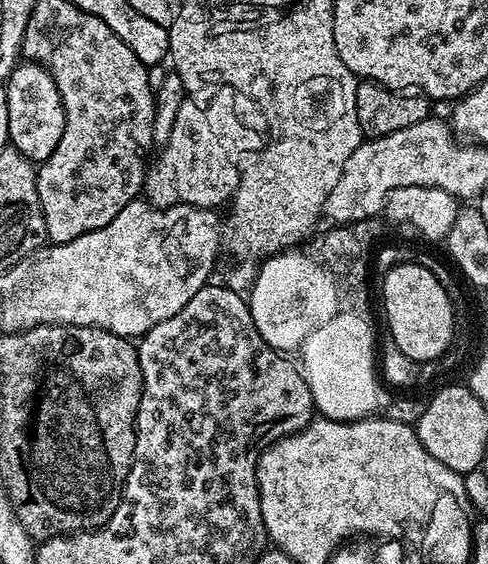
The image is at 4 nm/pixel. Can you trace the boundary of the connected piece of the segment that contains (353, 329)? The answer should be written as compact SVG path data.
M372 300L343 306L334 318L312 331L301 344L300 369L312 392L315 411L321 417L337 422L358 421L383 411L390 401L376 363L378 332L374 330L372 309Z

